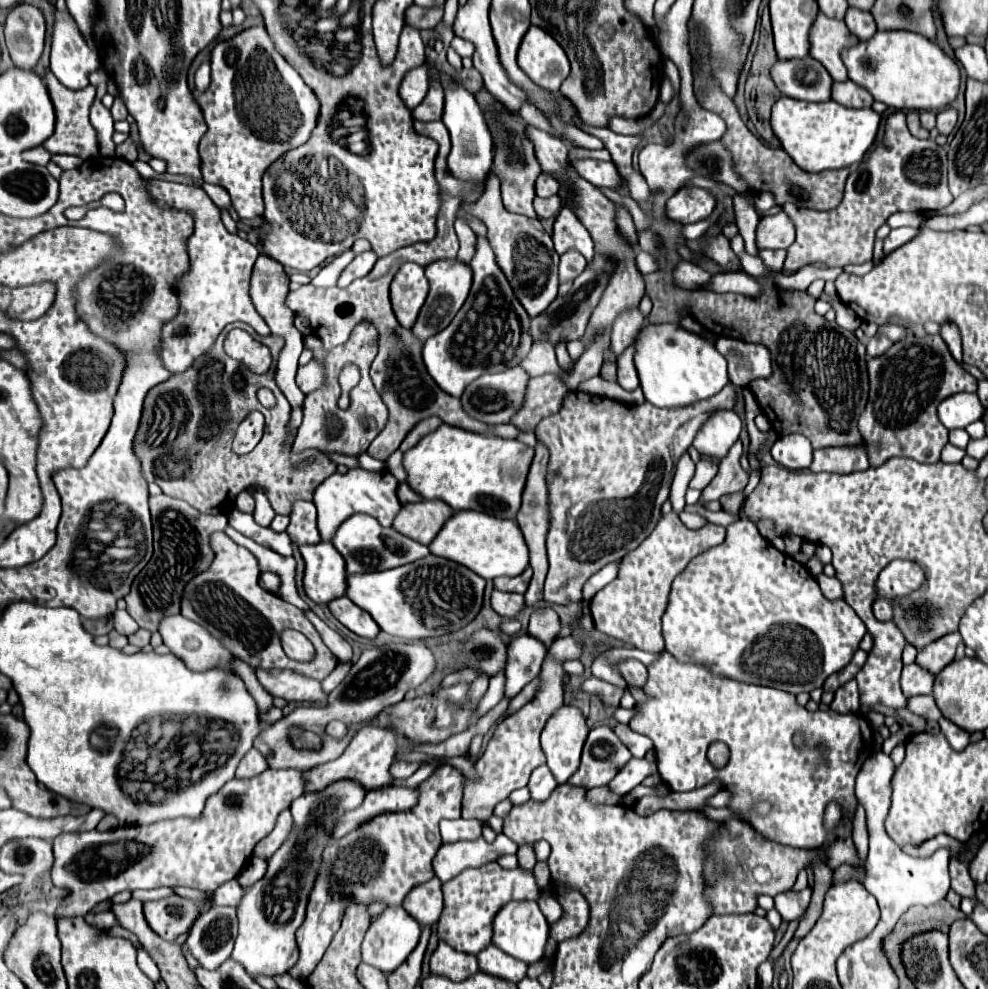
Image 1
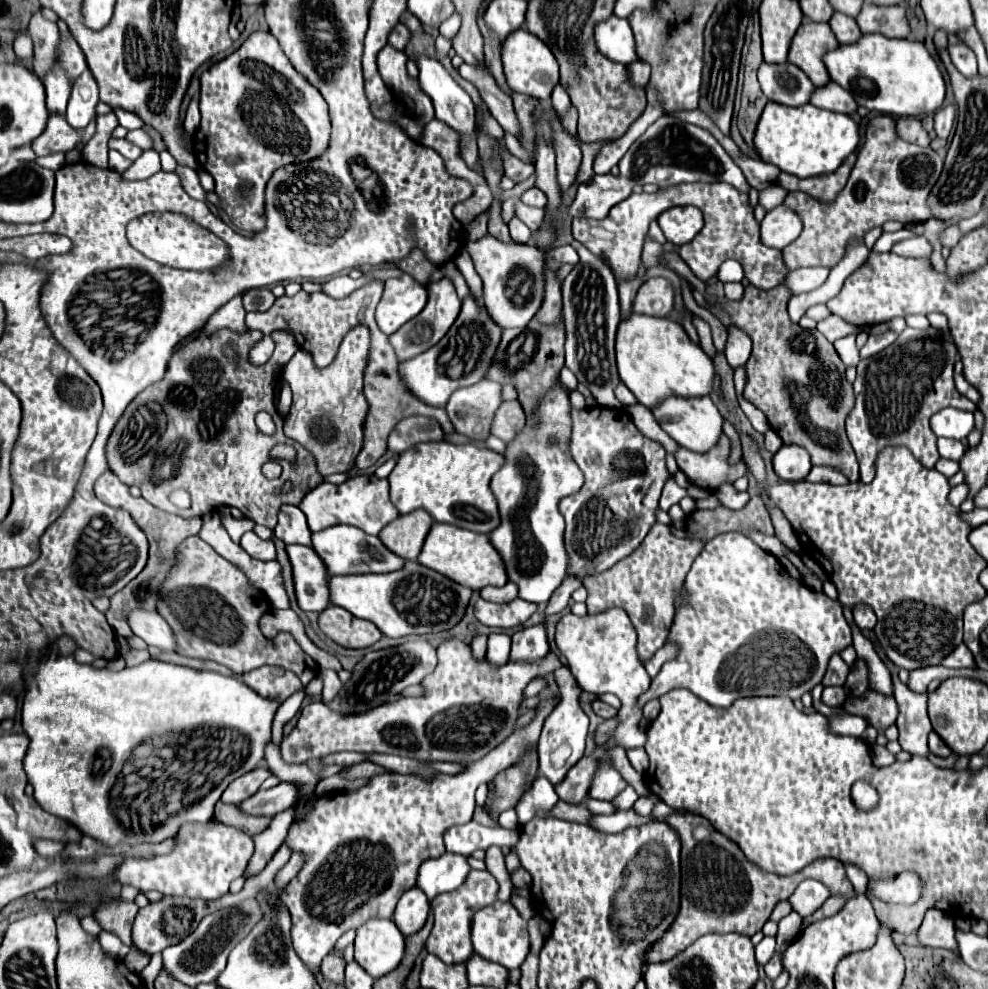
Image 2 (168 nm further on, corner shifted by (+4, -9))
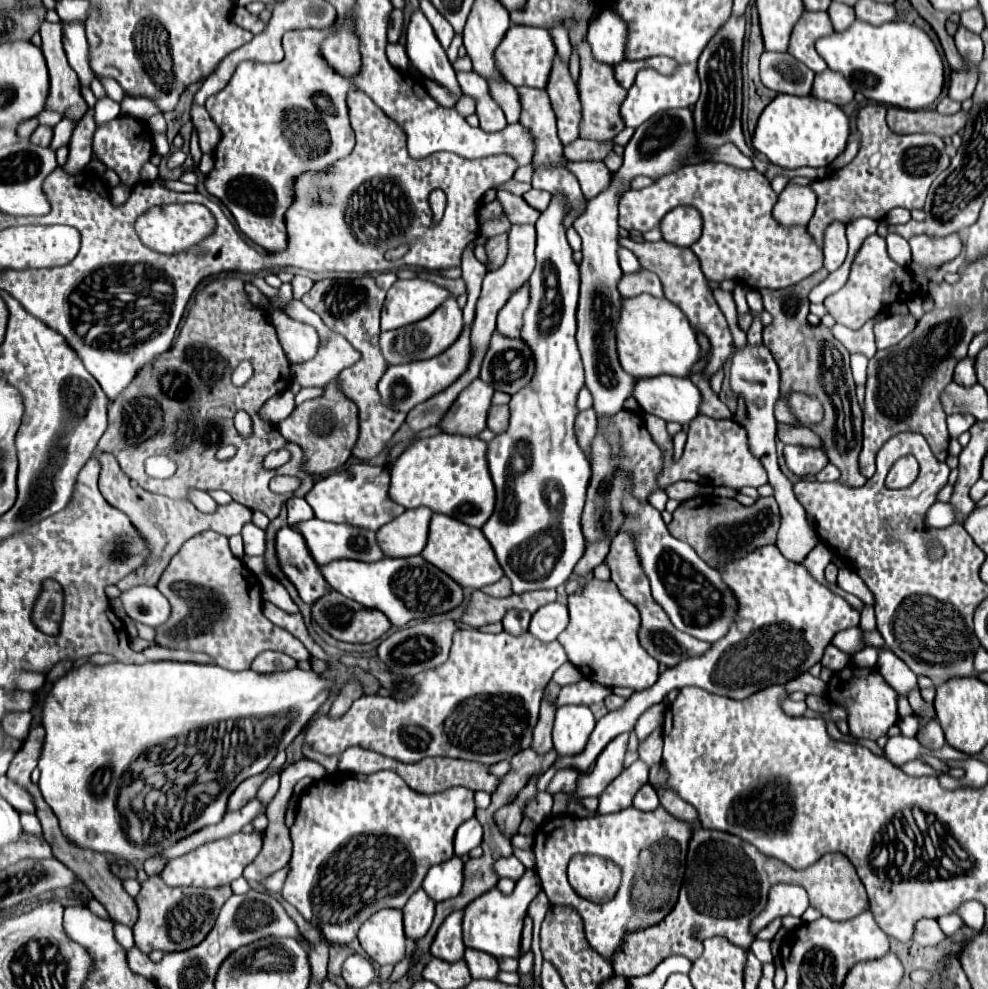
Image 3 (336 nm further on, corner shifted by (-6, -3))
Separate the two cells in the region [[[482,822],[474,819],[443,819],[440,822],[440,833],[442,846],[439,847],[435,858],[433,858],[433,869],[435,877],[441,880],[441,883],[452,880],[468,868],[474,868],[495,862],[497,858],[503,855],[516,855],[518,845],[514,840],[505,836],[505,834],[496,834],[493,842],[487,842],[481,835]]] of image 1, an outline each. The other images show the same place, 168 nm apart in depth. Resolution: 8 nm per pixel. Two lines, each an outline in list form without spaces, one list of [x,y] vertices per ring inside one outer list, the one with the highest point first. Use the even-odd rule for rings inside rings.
[[[443,819],[440,822],[442,844],[454,844],[459,841],[473,841],[482,837],[482,822],[474,819]]]
[[[496,834],[493,842],[479,837],[473,841],[459,841],[454,844],[442,844],[433,858],[435,877],[441,883],[452,880],[468,868],[474,868],[495,862],[503,855],[516,855],[518,845],[505,834]]]

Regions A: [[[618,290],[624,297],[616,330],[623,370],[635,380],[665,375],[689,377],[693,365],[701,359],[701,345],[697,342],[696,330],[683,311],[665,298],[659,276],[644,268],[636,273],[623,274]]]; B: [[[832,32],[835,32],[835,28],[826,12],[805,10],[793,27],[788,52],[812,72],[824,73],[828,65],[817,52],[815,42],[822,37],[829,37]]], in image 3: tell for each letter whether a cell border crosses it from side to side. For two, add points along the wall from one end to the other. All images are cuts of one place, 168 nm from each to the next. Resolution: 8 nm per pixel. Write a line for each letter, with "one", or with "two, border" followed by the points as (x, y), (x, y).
A: two, border (624, 298), (644, 293), (664, 298)
B: one

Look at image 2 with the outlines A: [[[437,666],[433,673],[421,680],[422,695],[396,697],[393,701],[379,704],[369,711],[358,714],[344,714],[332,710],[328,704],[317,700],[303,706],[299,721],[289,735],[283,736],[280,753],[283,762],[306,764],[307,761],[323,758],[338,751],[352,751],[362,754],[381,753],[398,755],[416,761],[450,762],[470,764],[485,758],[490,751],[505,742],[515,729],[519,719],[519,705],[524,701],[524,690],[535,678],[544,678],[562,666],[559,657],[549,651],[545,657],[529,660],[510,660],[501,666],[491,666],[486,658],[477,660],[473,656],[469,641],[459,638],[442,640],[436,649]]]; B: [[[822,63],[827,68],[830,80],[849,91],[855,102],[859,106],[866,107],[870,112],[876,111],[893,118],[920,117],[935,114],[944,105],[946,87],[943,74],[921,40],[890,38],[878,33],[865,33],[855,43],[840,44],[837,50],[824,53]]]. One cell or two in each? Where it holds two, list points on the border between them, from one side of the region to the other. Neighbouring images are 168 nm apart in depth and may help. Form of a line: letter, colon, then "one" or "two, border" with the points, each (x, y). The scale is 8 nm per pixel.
A: one
B: one

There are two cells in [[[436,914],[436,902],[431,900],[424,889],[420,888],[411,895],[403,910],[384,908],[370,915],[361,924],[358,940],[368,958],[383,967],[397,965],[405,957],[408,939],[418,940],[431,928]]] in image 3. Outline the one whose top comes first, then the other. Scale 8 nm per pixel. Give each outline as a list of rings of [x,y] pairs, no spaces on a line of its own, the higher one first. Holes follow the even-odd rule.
[[[420,888],[403,907],[404,931],[408,939],[418,940],[431,928],[436,914],[436,902]]]
[[[384,908],[361,924],[358,940],[368,958],[383,967],[397,965],[405,957],[407,938],[403,912]]]

